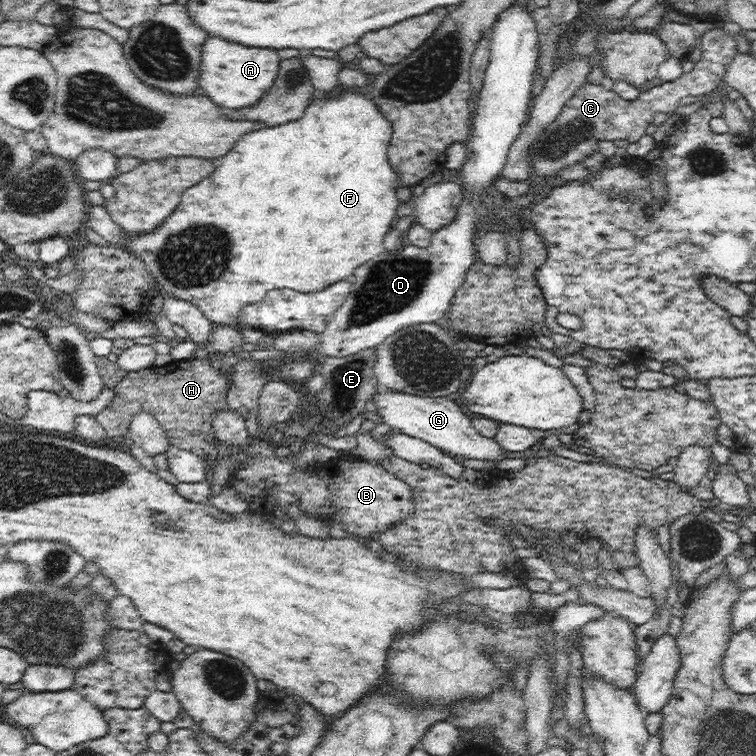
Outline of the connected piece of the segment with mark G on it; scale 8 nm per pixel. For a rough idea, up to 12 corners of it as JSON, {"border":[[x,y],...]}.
{"border":[[393,390],[374,396],[379,423],[457,459],[502,461],[459,399]]}

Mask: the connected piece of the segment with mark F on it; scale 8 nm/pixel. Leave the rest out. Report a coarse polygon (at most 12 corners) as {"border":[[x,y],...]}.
{"border":[[363,94],[242,136],[126,246],[240,328],[384,253],[392,123]]}

